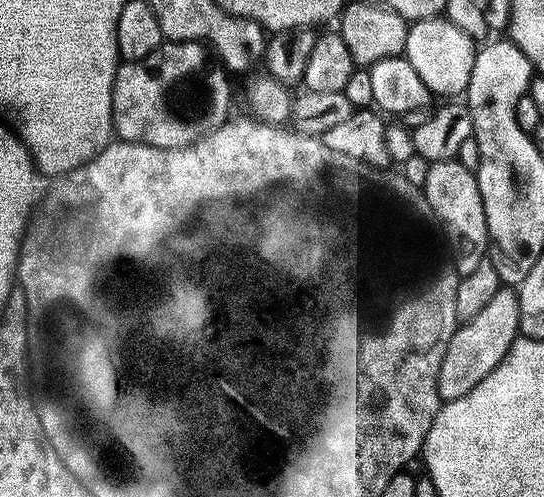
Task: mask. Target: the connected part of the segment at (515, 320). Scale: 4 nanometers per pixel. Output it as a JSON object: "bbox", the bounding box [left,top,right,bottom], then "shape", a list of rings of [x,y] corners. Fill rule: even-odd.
{"bbox":[435,287,519,401],"shape":[[[500,287],[499,292],[493,294],[493,299],[477,314],[477,318],[464,320],[456,327],[435,378],[440,401],[456,400],[469,394],[477,382],[484,380],[503,361],[519,335],[519,298],[516,289]]]}

